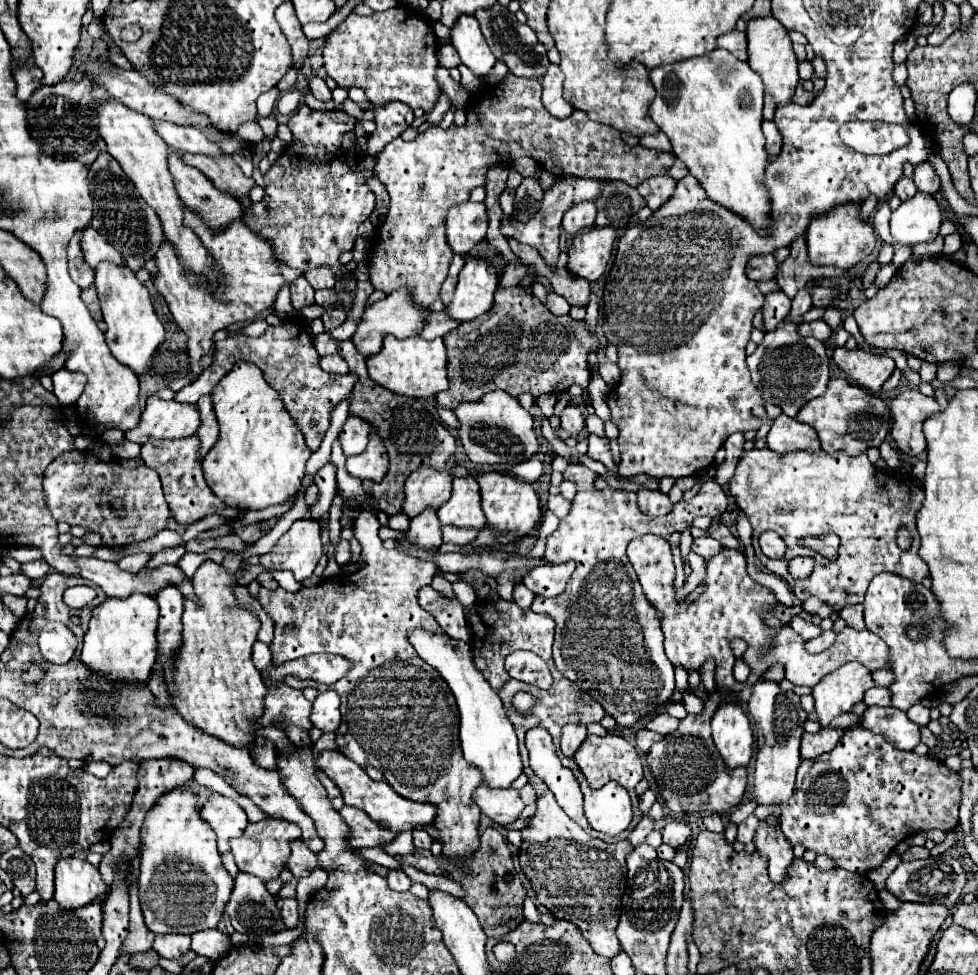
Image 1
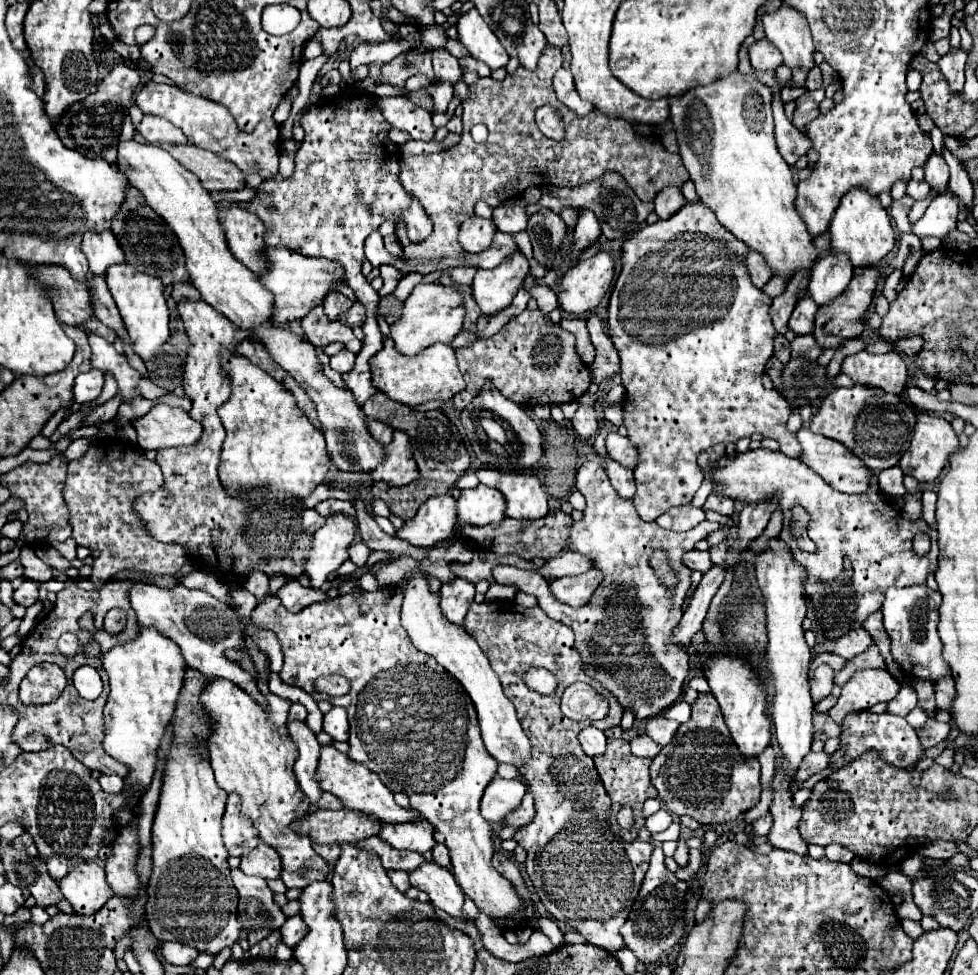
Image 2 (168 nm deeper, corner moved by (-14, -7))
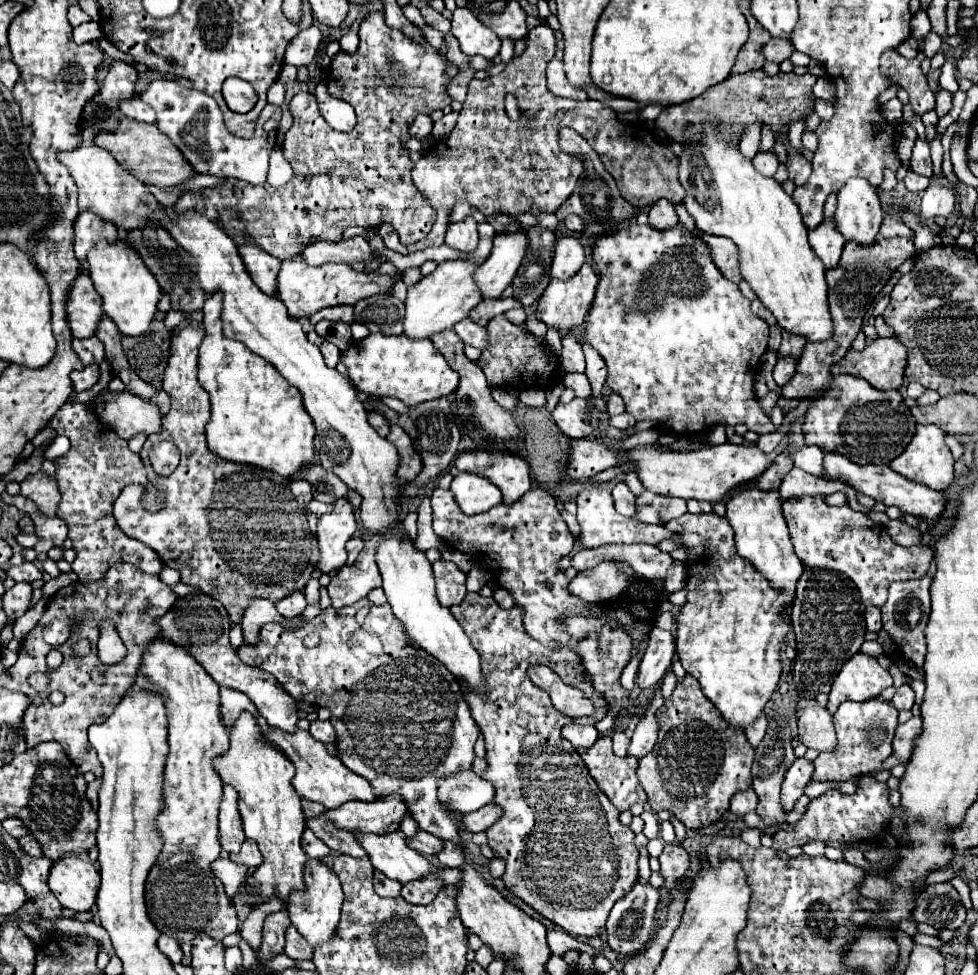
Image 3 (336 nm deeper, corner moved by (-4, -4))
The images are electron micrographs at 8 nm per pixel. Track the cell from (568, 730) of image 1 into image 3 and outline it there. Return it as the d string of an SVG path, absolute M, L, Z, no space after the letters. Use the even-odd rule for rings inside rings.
M569 723L563 727L561 735L575 747L593 747L593 743L597 741L599 733L593 725L577 725L577 723Z

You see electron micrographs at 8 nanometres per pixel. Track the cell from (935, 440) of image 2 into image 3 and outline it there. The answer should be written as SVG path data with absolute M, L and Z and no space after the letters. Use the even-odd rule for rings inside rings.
M919 423L911 443L905 447L905 451L899 457L895 457L891 461L889 467L909 481L927 485L937 491L945 489L953 481L953 455L943 439L945 439L945 433L941 433L941 429L937 425L921 425Z

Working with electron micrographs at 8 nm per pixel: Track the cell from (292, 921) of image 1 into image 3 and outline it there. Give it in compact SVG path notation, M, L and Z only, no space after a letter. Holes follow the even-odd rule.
M289 925L285 931L285 955L289 955L291 959L311 959L313 953L309 951L309 943L305 943L305 939L301 937L301 933L297 931L297 927Z

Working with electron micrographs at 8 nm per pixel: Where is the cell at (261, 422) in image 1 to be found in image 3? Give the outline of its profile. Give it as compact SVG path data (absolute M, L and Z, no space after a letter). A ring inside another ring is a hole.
M221 295L205 299L205 339L199 345L199 383L211 395L207 447L233 463L247 463L281 477L293 477L315 457L315 427L303 409L301 395L277 369L251 353L243 343L231 341L221 331Z

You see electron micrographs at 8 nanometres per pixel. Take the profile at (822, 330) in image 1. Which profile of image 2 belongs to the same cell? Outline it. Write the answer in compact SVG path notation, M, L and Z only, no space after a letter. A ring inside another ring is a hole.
M797 336L791 342L791 358L803 356L807 360L817 360L821 352L823 352L823 348L815 348L813 336Z

